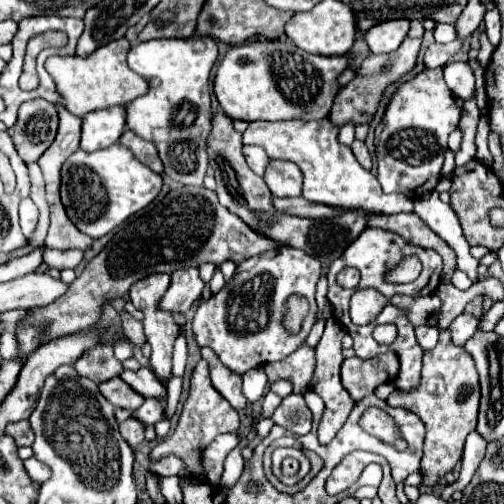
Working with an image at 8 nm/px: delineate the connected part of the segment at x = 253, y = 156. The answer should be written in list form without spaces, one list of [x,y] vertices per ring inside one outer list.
[[[244,145],[242,153],[244,153],[244,157],[246,157],[248,167],[250,167],[254,173],[262,175],[262,173],[264,173],[264,167],[266,167],[266,163],[268,163],[268,155],[266,155],[266,151],[262,151],[262,147]]]

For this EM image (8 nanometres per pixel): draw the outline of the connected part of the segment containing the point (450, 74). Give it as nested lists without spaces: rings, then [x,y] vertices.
[[[452,61],[444,67],[446,85],[460,99],[470,99],[474,91],[474,71],[468,61]]]

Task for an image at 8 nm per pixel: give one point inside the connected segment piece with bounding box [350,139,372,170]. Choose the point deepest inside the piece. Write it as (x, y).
(360, 151)

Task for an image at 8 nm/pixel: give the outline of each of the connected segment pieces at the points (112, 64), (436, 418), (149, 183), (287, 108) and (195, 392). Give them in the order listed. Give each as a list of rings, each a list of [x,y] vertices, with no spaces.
[[[120,39],[98,47],[90,57],[80,57],[80,55],[50,57],[46,61],[46,71],[52,75],[56,89],[64,101],[64,107],[76,117],[84,117],[94,109],[126,105],[136,97],[144,95],[148,91],[148,83],[126,65],[128,49],[130,49],[130,43],[126,39]]]
[[[450,331],[440,333],[440,341],[432,351],[424,353],[424,367],[420,385],[412,391],[394,391],[386,401],[392,407],[404,407],[420,415],[426,421],[426,439],[422,449],[422,485],[434,487],[440,477],[450,473],[454,465],[462,457],[464,441],[470,431],[476,429],[476,415],[478,415],[478,399],[480,399],[480,385],[478,385],[478,371],[472,355],[456,347],[450,339]]]
[[[114,143],[108,149],[86,153],[78,149],[62,165],[62,203],[70,221],[86,235],[100,239],[124,219],[144,209],[162,189],[162,177],[134,159],[128,147]]]
[[[246,41],[230,47],[218,65],[214,93],[226,115],[242,121],[320,119],[328,117],[338,73],[348,67],[348,57],[322,57],[306,53],[292,41]]]
[[[200,359],[200,363],[196,365],[192,377],[190,377],[190,391],[188,391],[188,397],[184,401],[184,407],[182,407],[182,413],[180,413],[180,419],[178,419],[178,425],[172,433],[172,437],[166,437],[162,439],[150,453],[150,459],[160,459],[164,455],[178,455],[188,471],[200,479],[206,479],[204,473],[202,473],[202,467],[200,467],[200,453],[206,445],[210,445],[214,441],[216,435],[222,435],[222,433],[230,433],[230,431],[236,431],[240,425],[240,419],[238,419],[238,411],[222,397],[218,395],[218,391],[214,391],[214,385],[210,383],[210,375],[208,375],[208,363],[204,359]]]

